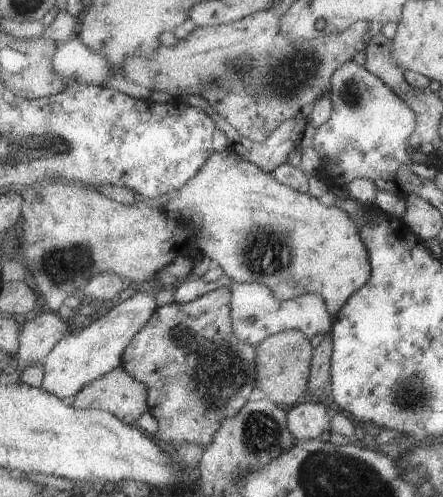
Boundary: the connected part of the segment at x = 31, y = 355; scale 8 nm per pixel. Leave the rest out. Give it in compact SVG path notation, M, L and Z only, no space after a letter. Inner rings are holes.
M41 313L21 327L19 352L20 365L45 362L47 356L71 330L81 322L65 324L57 314Z

